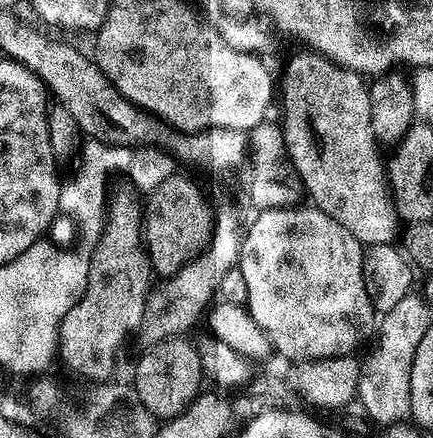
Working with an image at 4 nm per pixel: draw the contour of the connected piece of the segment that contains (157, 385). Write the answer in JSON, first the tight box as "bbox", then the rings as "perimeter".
{"bbox":[132,336,204,420],"perimeter":[[[179,336],[157,342],[155,346],[143,349],[142,359],[134,366],[132,389],[138,395],[140,404],[144,404],[155,419],[169,420],[182,414],[203,389],[204,375],[197,345],[186,340]]]}

